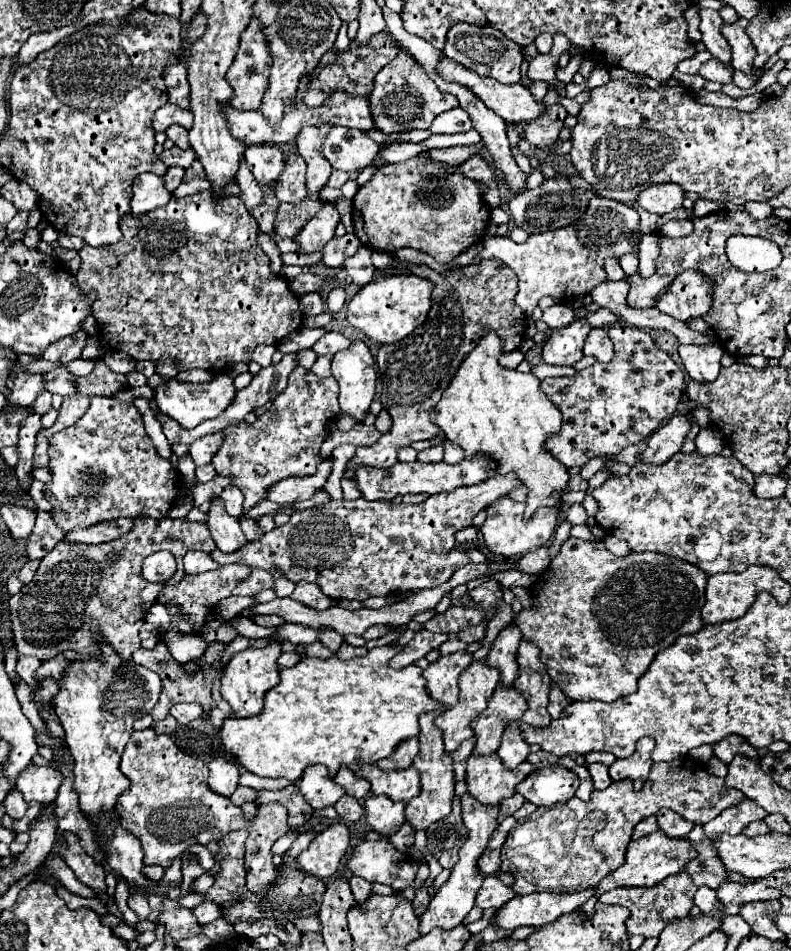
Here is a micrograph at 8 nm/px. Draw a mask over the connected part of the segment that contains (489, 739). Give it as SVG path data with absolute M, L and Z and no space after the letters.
M497 687L487 709L473 721L473 731L477 737L475 751L477 755L487 755L497 751L501 743L501 735L507 725L519 719L525 713L525 703L513 691L513 687Z

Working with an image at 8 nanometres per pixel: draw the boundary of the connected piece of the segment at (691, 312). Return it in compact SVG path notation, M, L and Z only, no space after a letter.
M687 271L671 283L669 293L659 299L657 309L673 319L689 323L691 319L703 317L709 311L711 295L713 285L709 279L703 279L703 275L697 271Z

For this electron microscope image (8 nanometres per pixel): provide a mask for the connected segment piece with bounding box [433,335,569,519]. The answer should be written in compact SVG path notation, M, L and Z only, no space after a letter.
M485 335L485 339L481 339L481 343L467 355L465 363L461 363L457 375L453 377L453 383L449 383L449 387L445 389L445 395L437 405L439 411L437 415L433 415L433 423L439 425L449 441L457 443L465 451L465 459L485 455L487 459L497 463L499 475L515 473L517 479L529 489L525 501L525 517L531 519L539 507L559 507L561 497L555 497L555 491L565 489L569 481L569 473L563 463L557 461L545 447L547 439L561 427L561 411L557 411L557 407L541 391L541 381L533 373L519 373L517 369L505 371L497 363L501 355L501 339L497 339L497 335Z

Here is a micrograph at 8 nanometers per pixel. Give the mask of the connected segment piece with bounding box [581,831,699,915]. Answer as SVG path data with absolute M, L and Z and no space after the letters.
M655 831L653 835L645 835L645 837L637 839L637 841L631 841L629 847L627 847L627 861L625 861L617 871L613 871L613 875L607 875L607 877L599 883L595 895L581 907L581 911L585 911L587 915L593 913L593 907L595 907L597 899L599 899L603 893L611 891L611 889L615 889L615 887L653 887L655 883L663 881L665 877L679 873L679 871L681 871L691 859L695 859L697 855L699 855L699 853L697 853L695 847L687 841L687 837L667 837L663 831Z

